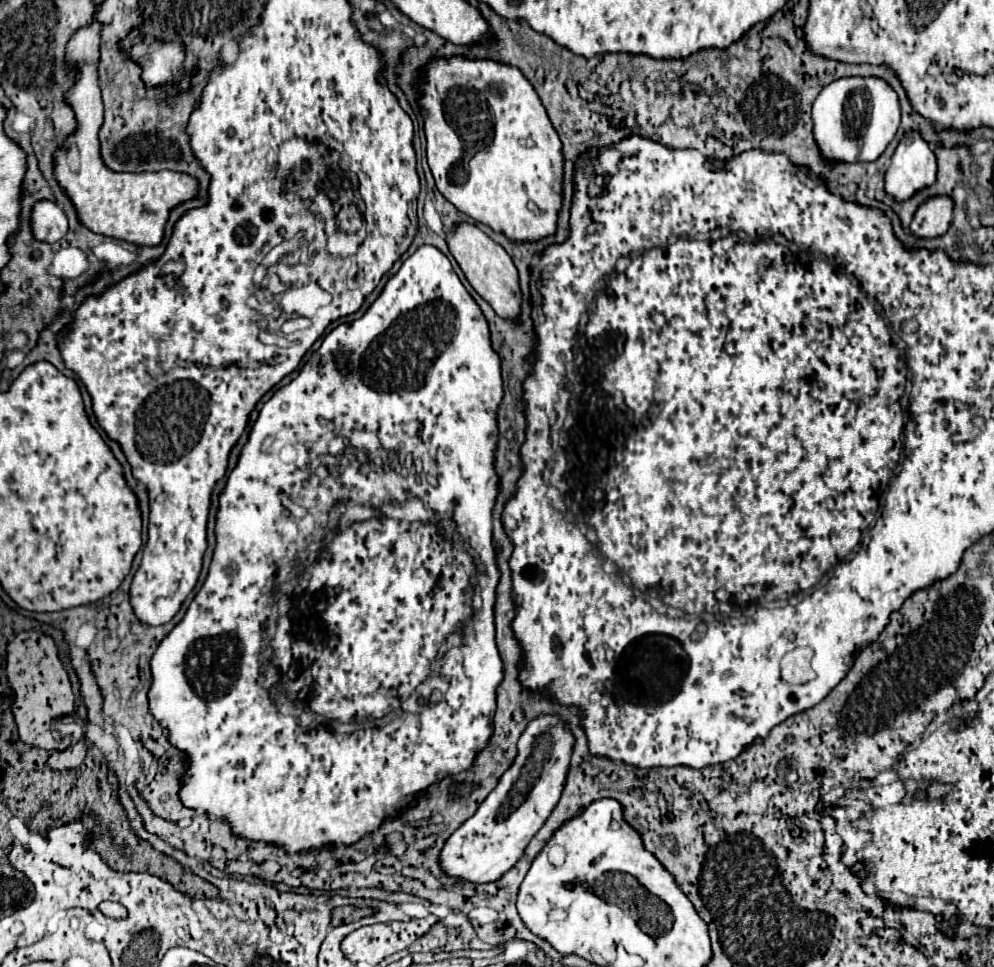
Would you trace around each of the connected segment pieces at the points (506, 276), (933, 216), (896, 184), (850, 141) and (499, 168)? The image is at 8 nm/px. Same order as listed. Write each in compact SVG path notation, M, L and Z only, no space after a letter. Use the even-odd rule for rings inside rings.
M460 222L452 232L448 232L446 244L450 254L462 268L466 280L494 308L494 312L502 318L514 318L520 312L520 286L518 286L518 272L506 250L492 238L488 238L480 228L468 222Z
M946 194L932 196L918 206L914 220L910 224L912 234L922 236L922 238L942 236L942 234L946 234L946 230L952 222L952 214L954 214L952 198L948 198Z
M918 130L904 134L886 170L886 192L894 200L908 200L916 190L934 184L936 156Z
M852 76L824 86L812 106L814 138L824 160L872 162L892 142L900 124L898 94L884 78Z
M464 54L450 58L434 56L420 70L416 90L420 94L418 104L426 114L426 158L440 194L460 212L472 216L476 222L482 222L496 232L506 234L512 240L538 240L554 234L556 214L562 200L558 194L564 162L560 152L562 144L538 94L524 74L520 74L516 66L508 66L506 62L490 58L466 58ZM528 138L534 142L532 148L526 146Z

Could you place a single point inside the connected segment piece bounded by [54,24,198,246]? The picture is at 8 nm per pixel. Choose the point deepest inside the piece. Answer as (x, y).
(132, 207)

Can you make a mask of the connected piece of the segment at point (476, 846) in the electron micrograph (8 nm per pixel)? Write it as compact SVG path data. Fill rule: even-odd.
M540 716L540 718L532 720L518 740L518 756L516 756L514 764L500 778L498 786L490 792L490 796L480 804L476 814L472 818L468 818L444 844L444 848L440 852L442 870L450 876L464 878L470 882L494 882L506 870L510 870L522 856L522 852L528 846L528 842L532 840L532 836L540 830L544 820L550 816L552 808L558 804L562 786L566 782L572 746L574 746L574 738L570 736L570 732L564 730L564 724L558 716Z

